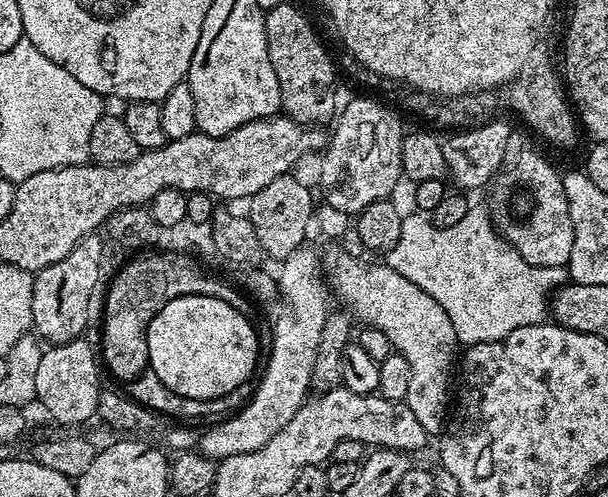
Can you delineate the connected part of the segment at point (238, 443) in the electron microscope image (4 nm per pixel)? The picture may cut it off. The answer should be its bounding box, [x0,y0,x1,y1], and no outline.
[198,246,330,461]

